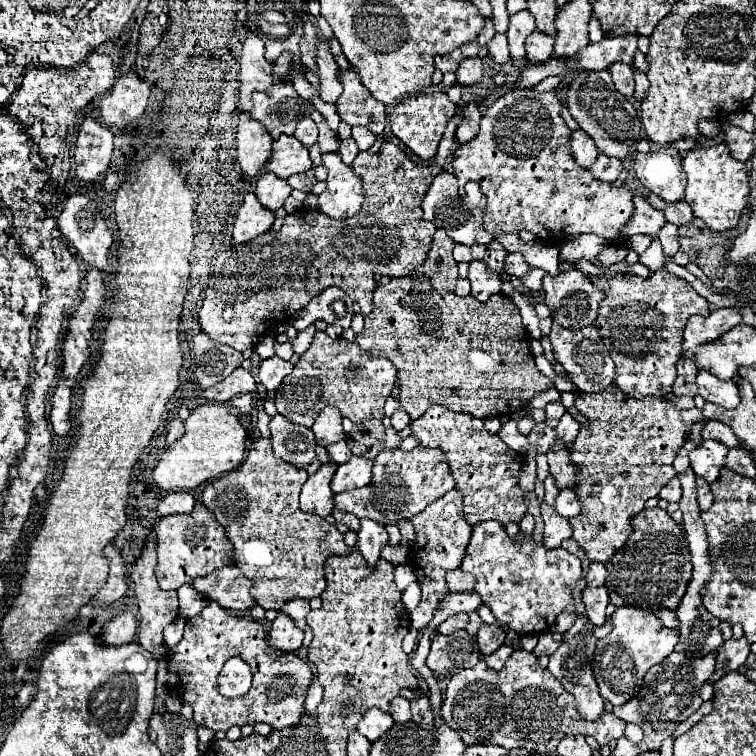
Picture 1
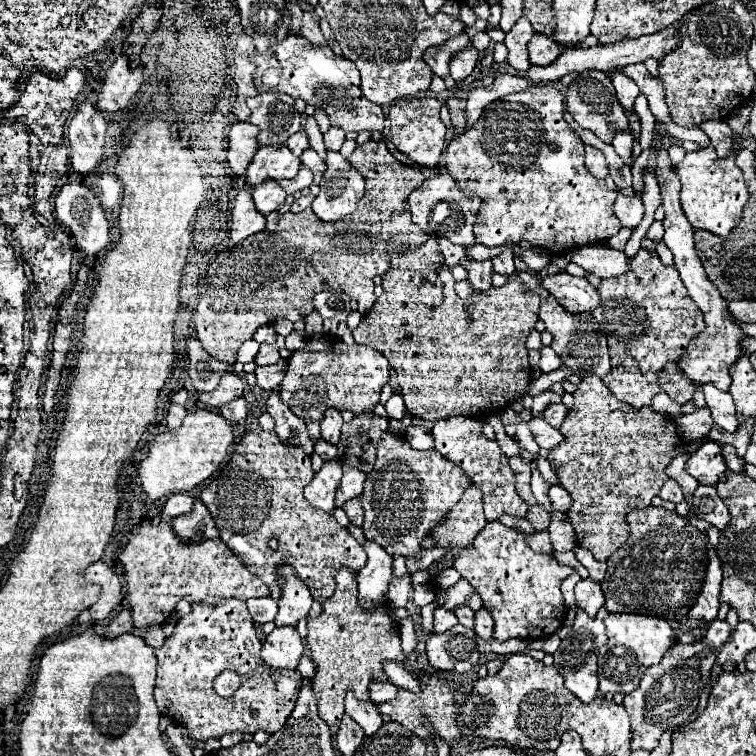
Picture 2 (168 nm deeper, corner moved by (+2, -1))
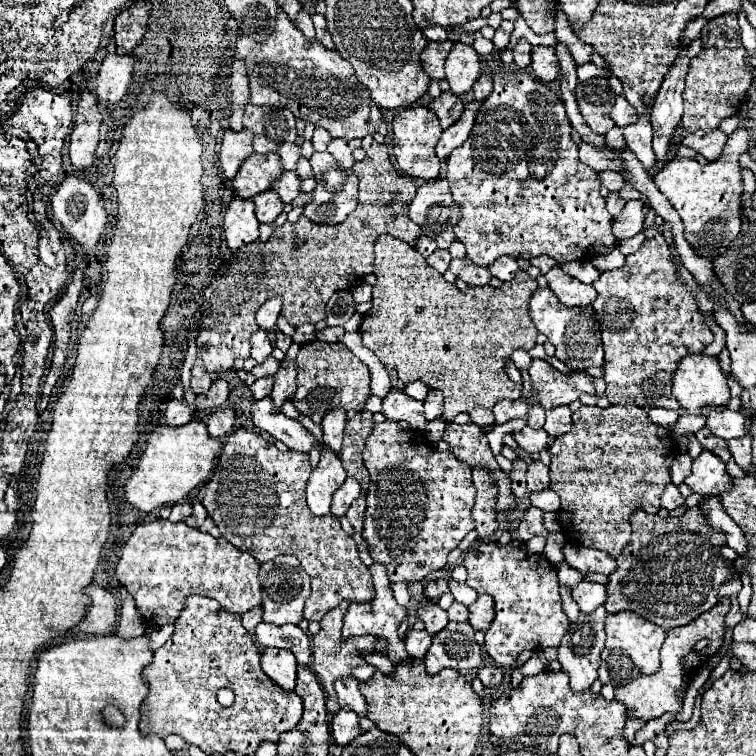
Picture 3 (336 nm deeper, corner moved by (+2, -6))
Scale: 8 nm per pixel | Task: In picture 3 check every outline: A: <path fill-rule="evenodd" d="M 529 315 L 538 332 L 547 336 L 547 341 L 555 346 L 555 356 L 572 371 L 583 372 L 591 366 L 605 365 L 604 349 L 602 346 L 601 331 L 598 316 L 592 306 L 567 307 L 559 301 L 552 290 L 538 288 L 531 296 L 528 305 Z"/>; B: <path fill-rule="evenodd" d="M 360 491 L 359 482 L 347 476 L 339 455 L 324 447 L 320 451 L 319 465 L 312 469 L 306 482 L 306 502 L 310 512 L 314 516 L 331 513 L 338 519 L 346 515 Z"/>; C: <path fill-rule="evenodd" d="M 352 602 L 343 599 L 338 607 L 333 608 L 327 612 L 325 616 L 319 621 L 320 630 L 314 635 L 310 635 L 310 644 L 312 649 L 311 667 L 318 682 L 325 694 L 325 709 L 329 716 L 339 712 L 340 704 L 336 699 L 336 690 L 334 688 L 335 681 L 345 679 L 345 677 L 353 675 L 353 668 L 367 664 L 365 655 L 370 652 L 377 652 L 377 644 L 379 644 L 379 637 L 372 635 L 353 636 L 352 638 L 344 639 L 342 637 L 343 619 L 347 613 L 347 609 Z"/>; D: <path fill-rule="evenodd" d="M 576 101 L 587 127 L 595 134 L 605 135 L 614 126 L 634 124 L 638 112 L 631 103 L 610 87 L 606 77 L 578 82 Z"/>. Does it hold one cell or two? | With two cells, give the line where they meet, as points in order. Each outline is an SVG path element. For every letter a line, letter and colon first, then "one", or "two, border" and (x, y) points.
A: one
B: two, border (348, 477), (332, 494), (331, 512)
C: one
D: two, border (618, 95), (609, 112), (610, 117), (616, 124)

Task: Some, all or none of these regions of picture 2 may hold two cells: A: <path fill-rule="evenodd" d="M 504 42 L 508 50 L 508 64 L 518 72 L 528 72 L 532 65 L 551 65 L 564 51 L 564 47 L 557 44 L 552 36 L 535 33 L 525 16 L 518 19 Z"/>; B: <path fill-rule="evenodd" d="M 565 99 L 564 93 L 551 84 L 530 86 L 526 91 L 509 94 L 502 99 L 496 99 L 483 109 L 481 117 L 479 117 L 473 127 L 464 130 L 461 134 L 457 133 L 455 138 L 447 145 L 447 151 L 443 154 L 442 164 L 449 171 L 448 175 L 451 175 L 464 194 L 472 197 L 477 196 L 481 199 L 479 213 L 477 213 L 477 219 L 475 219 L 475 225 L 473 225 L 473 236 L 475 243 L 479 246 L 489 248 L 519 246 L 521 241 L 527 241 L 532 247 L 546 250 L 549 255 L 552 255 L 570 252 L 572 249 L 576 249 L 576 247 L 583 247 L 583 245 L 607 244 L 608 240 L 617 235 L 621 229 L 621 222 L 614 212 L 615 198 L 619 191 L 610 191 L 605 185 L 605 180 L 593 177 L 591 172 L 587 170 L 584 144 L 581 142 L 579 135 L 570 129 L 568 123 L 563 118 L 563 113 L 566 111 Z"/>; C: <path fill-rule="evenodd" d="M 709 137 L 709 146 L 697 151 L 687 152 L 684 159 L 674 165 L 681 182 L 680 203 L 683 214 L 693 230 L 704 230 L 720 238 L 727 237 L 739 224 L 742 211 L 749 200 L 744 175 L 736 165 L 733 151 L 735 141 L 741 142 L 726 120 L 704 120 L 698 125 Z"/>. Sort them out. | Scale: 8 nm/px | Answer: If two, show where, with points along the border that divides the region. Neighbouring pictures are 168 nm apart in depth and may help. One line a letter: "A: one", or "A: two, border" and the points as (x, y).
A: two, border (535, 33), (526, 45), (531, 65)
B: one
C: two, border (709, 147), (720, 157), (730, 152), (732, 153)

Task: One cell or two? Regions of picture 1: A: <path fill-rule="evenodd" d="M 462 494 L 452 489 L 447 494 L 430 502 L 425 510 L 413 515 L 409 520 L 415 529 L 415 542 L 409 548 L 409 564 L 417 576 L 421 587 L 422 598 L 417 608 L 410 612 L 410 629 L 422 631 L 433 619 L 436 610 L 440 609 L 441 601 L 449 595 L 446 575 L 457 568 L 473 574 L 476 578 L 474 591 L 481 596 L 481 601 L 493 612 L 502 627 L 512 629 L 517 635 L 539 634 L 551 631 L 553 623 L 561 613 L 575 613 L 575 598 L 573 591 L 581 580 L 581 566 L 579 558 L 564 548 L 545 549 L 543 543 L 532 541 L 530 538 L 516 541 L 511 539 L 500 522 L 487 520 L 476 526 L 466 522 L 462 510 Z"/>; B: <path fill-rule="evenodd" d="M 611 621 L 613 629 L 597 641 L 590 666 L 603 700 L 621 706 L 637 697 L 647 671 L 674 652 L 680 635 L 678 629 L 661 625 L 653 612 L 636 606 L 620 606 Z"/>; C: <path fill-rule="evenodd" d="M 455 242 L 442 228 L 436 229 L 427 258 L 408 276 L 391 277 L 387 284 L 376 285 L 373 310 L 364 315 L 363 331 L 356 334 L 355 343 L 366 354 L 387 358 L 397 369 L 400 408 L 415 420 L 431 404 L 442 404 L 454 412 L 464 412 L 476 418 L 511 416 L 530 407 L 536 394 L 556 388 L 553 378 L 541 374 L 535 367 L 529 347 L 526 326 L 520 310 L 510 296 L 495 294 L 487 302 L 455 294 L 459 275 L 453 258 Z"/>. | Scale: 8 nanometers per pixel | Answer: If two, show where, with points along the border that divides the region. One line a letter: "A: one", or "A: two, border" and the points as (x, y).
A: two, border (472, 526), (466, 547), (460, 567)
B: one
C: one

